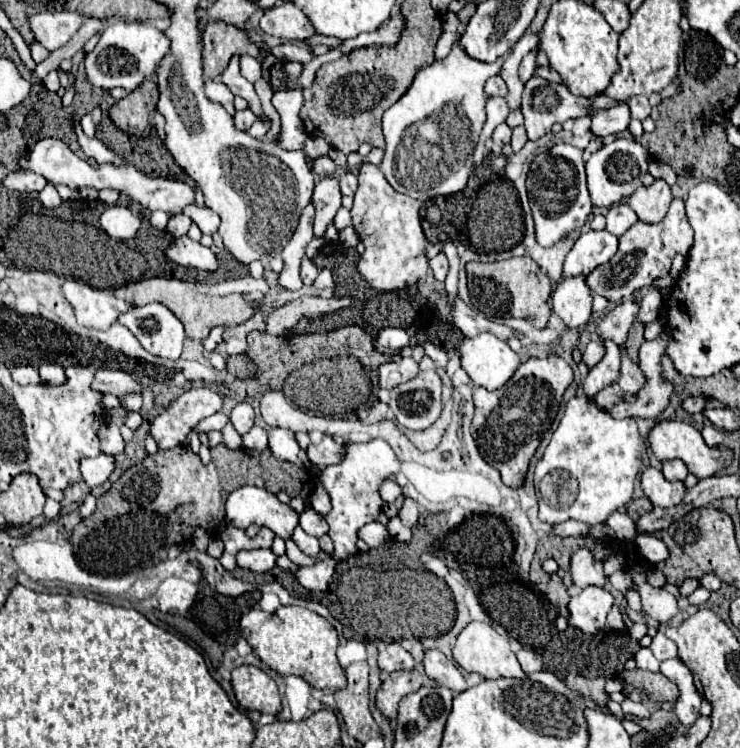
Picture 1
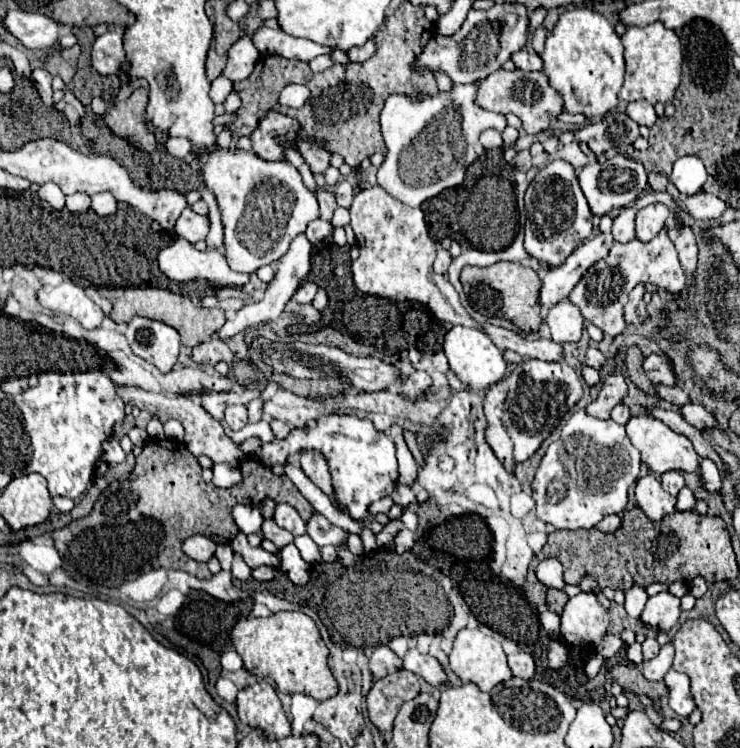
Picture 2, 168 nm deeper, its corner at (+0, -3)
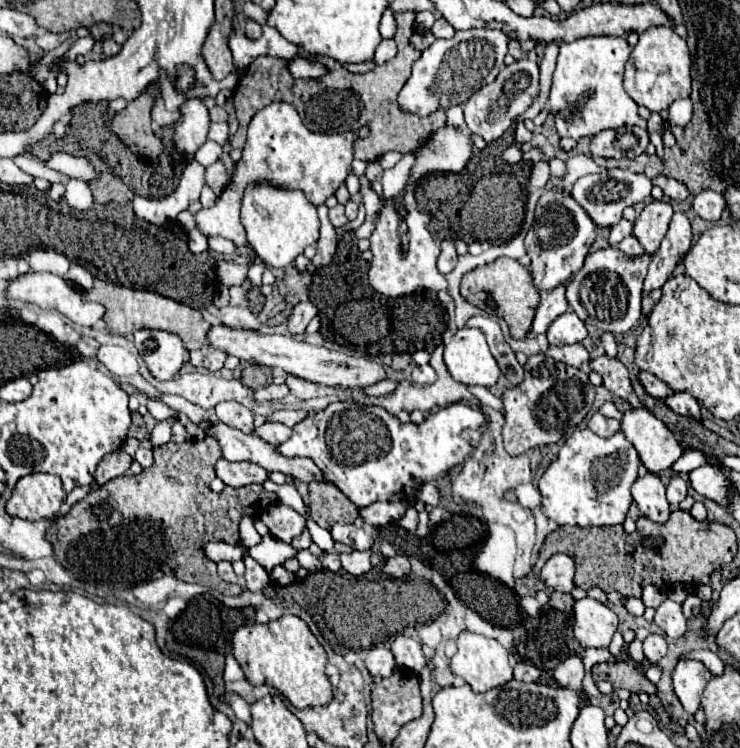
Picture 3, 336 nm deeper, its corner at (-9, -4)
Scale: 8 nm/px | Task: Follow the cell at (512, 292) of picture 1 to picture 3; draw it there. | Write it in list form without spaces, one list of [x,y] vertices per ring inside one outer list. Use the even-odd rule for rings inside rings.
[[[498,257],[496,261],[476,267],[470,273],[466,273],[462,277],[460,295],[474,307],[502,317],[508,323],[510,335],[514,339],[524,339],[528,335],[536,307],[540,303],[540,293],[538,289],[534,289],[530,271],[510,257]]]

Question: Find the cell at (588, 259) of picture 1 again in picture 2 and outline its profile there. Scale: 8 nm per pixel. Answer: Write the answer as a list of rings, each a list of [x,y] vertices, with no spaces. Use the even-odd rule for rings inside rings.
[[[595,234],[577,246],[569,260],[561,264],[561,268],[551,268],[547,276],[543,278],[543,288],[539,294],[539,302],[543,308],[549,308],[569,296],[569,292],[577,286],[581,276],[599,260],[605,260],[609,254],[609,248],[613,246],[613,236],[611,234]]]

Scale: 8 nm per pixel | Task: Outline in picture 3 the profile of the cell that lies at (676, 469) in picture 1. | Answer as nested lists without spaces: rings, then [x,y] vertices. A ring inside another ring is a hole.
[[[674,475],[670,485],[666,487],[666,497],[668,497],[668,503],[670,503],[670,509],[678,509],[678,503],[686,497],[686,481],[680,477],[680,475]]]

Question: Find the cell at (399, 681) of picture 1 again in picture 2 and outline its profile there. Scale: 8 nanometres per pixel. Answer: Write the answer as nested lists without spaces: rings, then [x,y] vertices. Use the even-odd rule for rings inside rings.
[[[399,670],[377,680],[367,694],[369,720],[381,730],[391,732],[393,720],[405,700],[411,700],[419,694],[419,680],[409,670]]]

